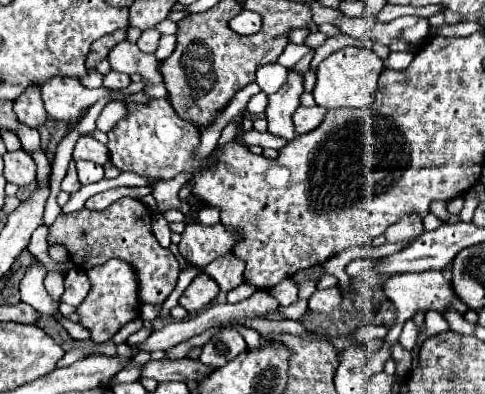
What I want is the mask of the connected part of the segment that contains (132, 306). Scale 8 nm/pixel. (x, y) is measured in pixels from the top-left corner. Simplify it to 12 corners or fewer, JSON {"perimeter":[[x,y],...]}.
{"perimeter":[[122,259],[84,271],[76,309],[102,343],[140,317],[138,273]]}

